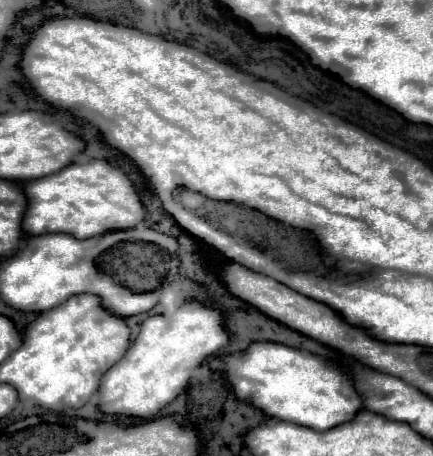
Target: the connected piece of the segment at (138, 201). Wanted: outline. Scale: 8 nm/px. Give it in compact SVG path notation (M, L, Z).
M90 160L86 164L70 164L64 170L24 184L30 206L22 228L26 236L66 232L80 240L94 238L108 230L126 230L148 218L148 210L140 192L128 174L108 160Z

